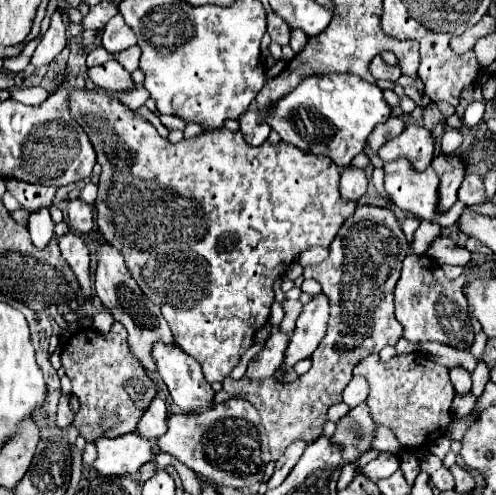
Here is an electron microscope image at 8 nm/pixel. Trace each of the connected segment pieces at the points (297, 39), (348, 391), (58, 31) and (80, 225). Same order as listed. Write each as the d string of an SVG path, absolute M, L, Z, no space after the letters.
M293 29L291 32L289 45L293 51L299 53L308 41L308 36L300 29Z
M352 377L352 381L346 385L342 393L342 401L349 407L356 407L364 403L368 397L368 383L362 377Z
M56 9L50 17L50 27L46 31L46 35L42 37L42 41L38 43L34 55L32 55L32 63L38 65L38 69L46 63L52 63L54 57L66 47L66 27L62 21L62 13L60 9Z
M82 199L68 201L68 225L84 235L98 235L94 223L94 207L84 203Z

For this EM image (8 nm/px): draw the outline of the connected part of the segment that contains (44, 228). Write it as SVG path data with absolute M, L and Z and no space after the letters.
M42 209L30 215L28 231L30 231L32 243L36 243L38 247L48 247L48 241L54 237L54 221L50 219L48 209Z

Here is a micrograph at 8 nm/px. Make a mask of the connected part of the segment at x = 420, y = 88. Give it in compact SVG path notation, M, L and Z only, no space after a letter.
M402 75L402 77L398 79L398 83L402 85L404 93L406 93L418 107L430 105L430 97L424 93L424 83L420 81L418 75Z

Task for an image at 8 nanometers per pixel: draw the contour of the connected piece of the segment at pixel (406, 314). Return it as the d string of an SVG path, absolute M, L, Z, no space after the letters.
M408 255L402 263L402 275L396 283L396 319L404 327L404 337L412 343L438 341L454 349L466 351L474 343L474 331L468 319L468 301L464 299L464 283L468 279L458 277L454 281L444 277L444 271L428 255Z

